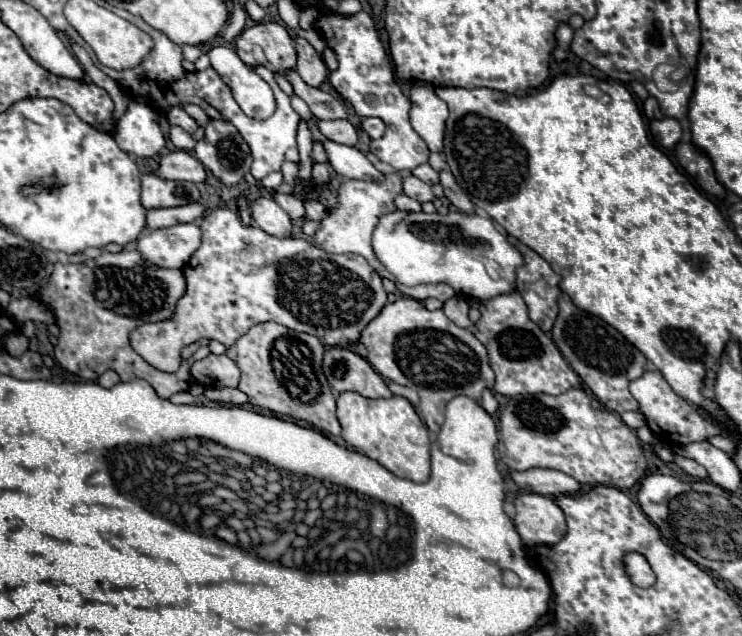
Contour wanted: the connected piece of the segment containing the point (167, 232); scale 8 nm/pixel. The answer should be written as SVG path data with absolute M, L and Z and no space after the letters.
M193 222L151 230L135 240L143 260L159 268L183 268L199 244L201 230Z

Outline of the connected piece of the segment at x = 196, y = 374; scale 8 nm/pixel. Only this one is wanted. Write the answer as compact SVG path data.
M209 354L207 358L203 358L191 366L191 376L203 386L237 388L239 368L225 354L223 356Z

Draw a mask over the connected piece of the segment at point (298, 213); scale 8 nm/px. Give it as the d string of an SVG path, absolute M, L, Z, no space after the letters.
M273 194L273 198L293 220L303 220L305 218L305 206L295 196L291 196L291 194Z

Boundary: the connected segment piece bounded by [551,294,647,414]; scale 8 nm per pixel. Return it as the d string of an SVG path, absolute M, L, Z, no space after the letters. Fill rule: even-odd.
M567 294L559 296L559 316L555 320L555 326L551 330L551 338L563 358L569 362L569 366L579 374L583 384L591 390L591 394L611 412L627 412L627 410L637 410L639 402L631 398L629 392L629 382L647 370L647 358L629 346L621 334L617 334L609 324L599 320L597 316L591 316L589 312L583 312L573 304L573 300ZM613 346L615 348L615 358L613 358Z

